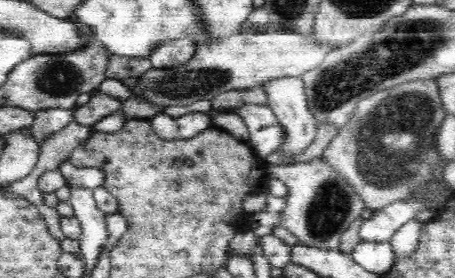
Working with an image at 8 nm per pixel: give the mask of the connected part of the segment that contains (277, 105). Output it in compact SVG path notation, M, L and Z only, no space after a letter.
M276 77L270 81L262 83L264 93L267 94L269 107L273 114L281 122L282 129L285 129L285 140L281 141L281 147L274 150L274 153L284 153L290 156L291 153L304 151L316 137L316 120L310 111L309 103L306 98L306 87L301 77Z

